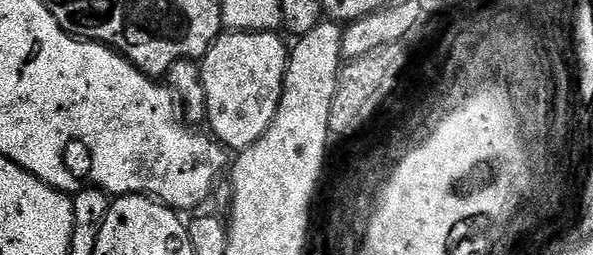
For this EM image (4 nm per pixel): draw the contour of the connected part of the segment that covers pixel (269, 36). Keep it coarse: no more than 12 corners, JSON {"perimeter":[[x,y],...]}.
{"perimeter":[[224,32],[201,59],[210,133],[249,149],[279,110],[288,43]]}

